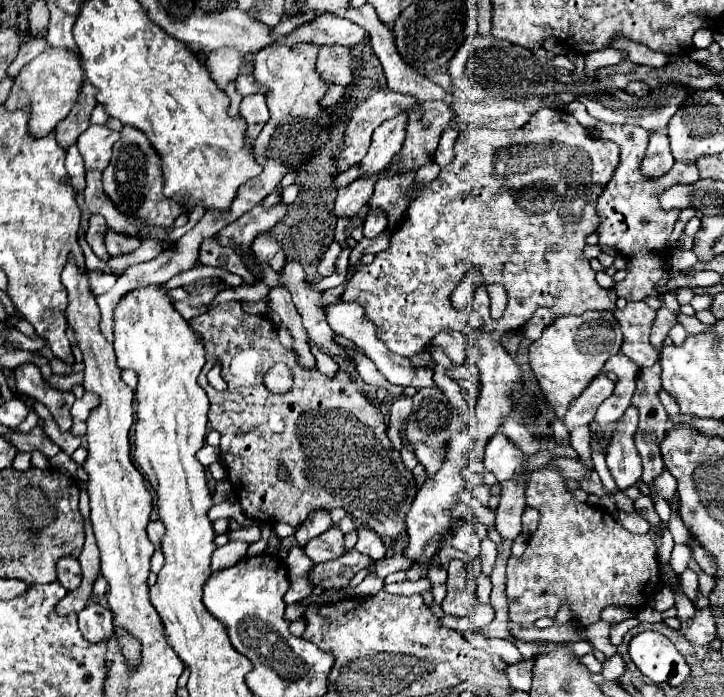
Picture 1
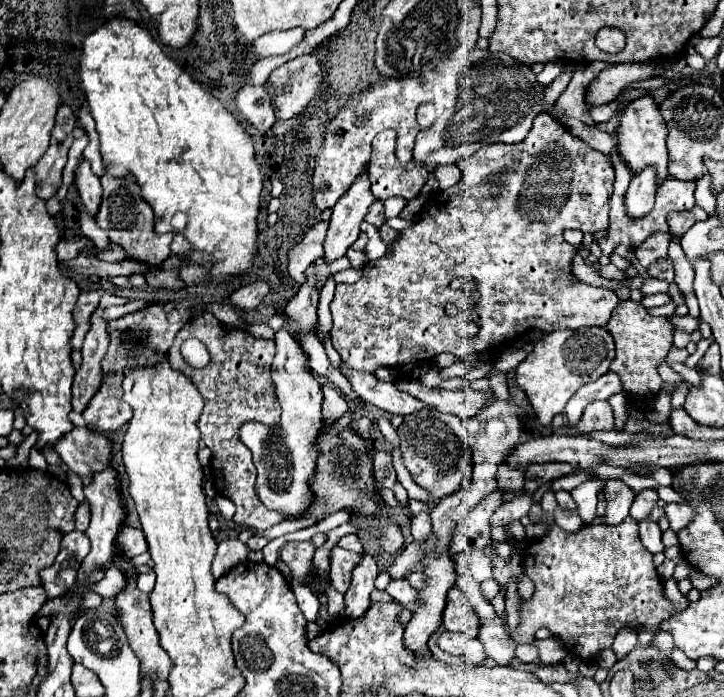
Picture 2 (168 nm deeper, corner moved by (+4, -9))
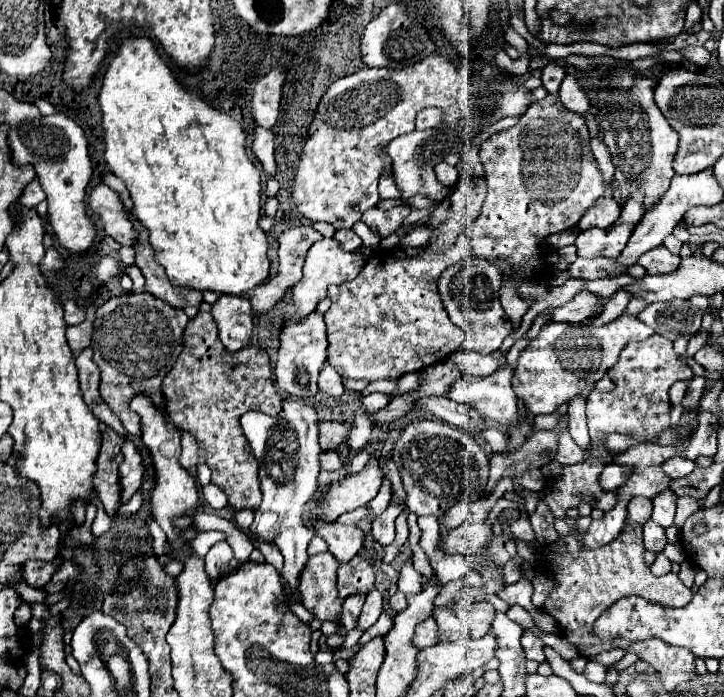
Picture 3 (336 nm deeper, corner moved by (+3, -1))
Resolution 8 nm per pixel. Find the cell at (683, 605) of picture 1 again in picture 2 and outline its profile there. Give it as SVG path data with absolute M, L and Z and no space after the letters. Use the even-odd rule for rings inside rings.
M676 579L664 581L664 589L666 589L666 597L668 597L670 601L674 601L676 605L680 605L680 609L686 609L686 607L688 607L688 599L678 591Z

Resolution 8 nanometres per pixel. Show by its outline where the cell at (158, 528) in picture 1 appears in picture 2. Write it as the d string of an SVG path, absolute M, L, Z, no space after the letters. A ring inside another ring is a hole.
M122 527L114 539L114 547L120 547L120 551L124 551L124 555L128 555L128 557L136 557L136 555L148 551L144 533L134 527Z

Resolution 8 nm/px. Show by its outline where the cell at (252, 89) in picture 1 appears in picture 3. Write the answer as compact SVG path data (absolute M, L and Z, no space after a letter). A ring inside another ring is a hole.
M255 127L255 141L253 141L253 153L263 163L263 169L267 175L275 175L275 159L273 159L273 143L275 135L271 129Z

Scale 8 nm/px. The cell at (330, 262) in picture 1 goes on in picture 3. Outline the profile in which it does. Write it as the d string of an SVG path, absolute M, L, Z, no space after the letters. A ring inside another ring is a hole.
M313 311L303 319L285 323L281 333L279 359L275 367L275 381L279 389L297 399L311 399L317 393L317 377L327 359L327 337L325 337L325 319L323 313Z

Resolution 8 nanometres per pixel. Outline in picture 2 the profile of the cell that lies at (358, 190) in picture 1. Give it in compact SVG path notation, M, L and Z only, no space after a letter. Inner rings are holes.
M328 221L316 223L312 229L308 229L302 239L290 249L288 253L288 273L290 277L298 283L304 285L304 275L306 275L306 267L312 265L316 259L320 259L324 255L322 243L324 243L324 235L328 231Z

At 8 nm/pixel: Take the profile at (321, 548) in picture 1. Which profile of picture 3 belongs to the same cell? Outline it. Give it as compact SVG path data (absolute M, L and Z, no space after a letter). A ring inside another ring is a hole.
M355 555L351 561L339 565L337 589L341 599L353 593L369 593L373 589L373 583L375 583L375 573L373 573L373 563L369 559Z

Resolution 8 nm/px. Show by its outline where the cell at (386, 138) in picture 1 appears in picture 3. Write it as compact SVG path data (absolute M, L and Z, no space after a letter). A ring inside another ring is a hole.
M323 237L321 241L313 243L307 253L305 267L303 267L303 279L293 287L293 297L279 305L279 315L273 317L273 323L283 325L287 319L299 319L299 317L309 315L315 309L317 301L323 295L327 295L327 287L331 283L345 283L345 281L355 279L355 275L361 273L365 261L367 259L363 259L363 255L351 255L351 253L343 251L341 243L337 243L337 239L333 239L333 237Z

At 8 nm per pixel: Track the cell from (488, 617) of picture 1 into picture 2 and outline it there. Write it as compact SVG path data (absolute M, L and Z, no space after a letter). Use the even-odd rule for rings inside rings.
M484 597L480 599L470 599L470 605L476 609L478 617L480 617L480 643L484 645L484 651L490 659L494 659L498 665L506 667L512 663L512 659L516 657L516 641L512 639L510 631L506 629L504 619L500 619L490 601L486 601Z

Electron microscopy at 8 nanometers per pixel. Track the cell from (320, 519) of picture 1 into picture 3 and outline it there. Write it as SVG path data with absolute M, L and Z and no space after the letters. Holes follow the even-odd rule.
M329 553L311 555L299 577L299 593L303 605L321 621L337 619L341 613L341 599L335 587L337 559Z

